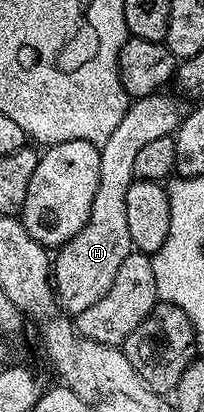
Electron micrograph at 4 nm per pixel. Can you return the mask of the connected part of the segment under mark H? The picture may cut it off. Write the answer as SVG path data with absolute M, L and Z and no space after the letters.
M166 95L131 99L124 118L120 118L120 126L116 126L116 130L112 130L112 134L100 146L100 182L92 200L92 214L88 216L84 230L57 249L52 260L56 299L67 313L77 314L88 310L92 302L100 302L100 298L108 294L112 278L116 278L116 270L120 270L120 262L124 262L134 248L128 234L126 201L128 186L132 186L136 179L136 157L146 143L161 136L173 136L184 115L183 101L177 95Z

